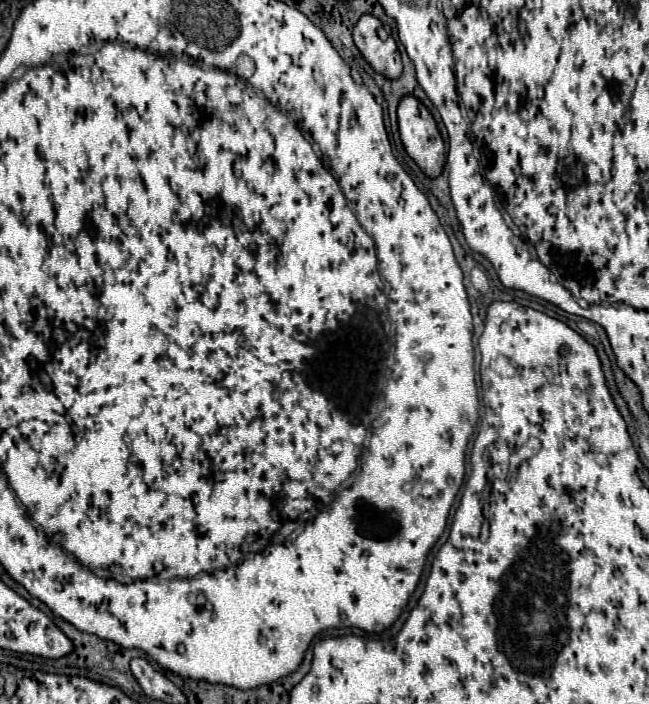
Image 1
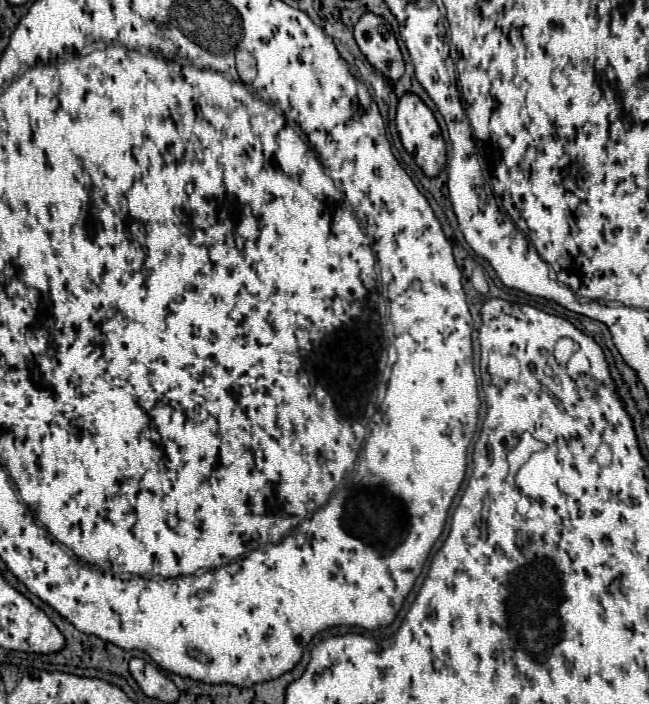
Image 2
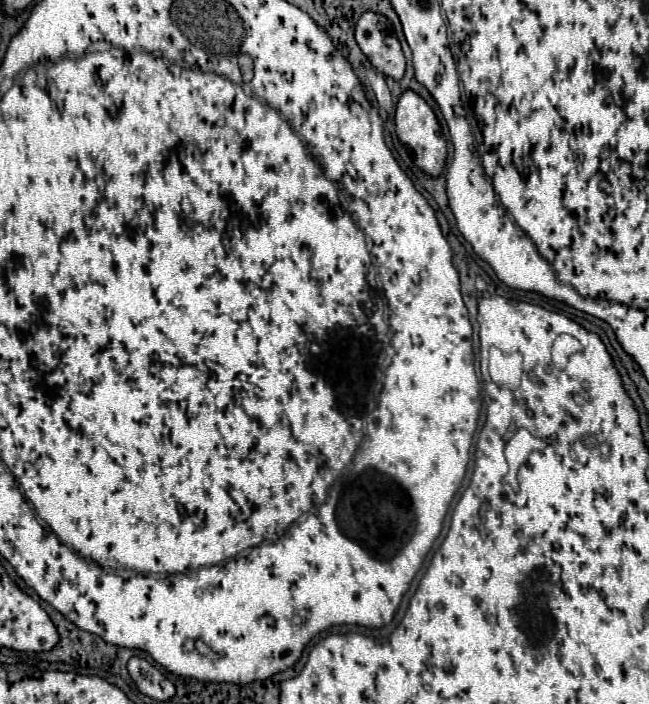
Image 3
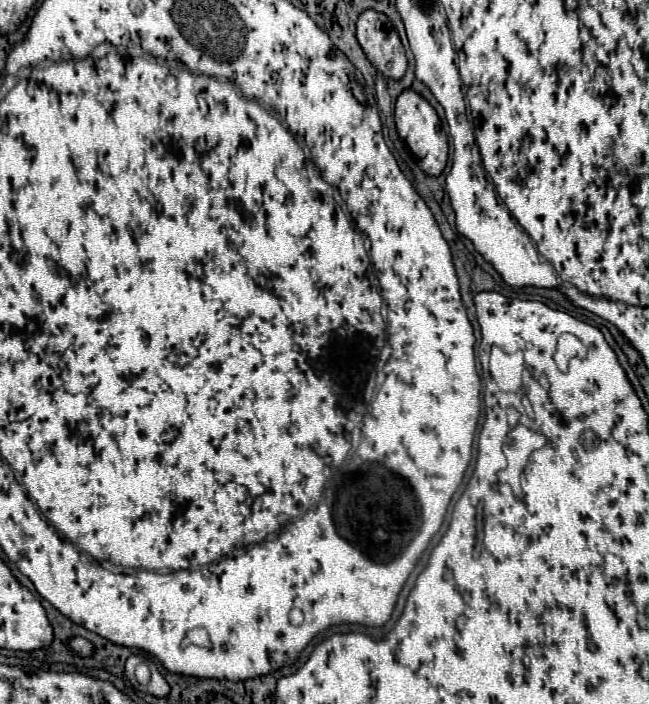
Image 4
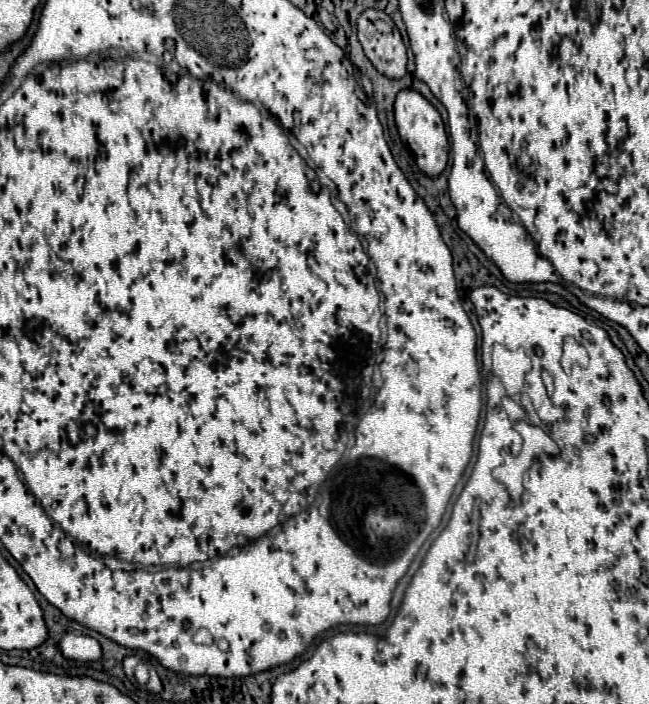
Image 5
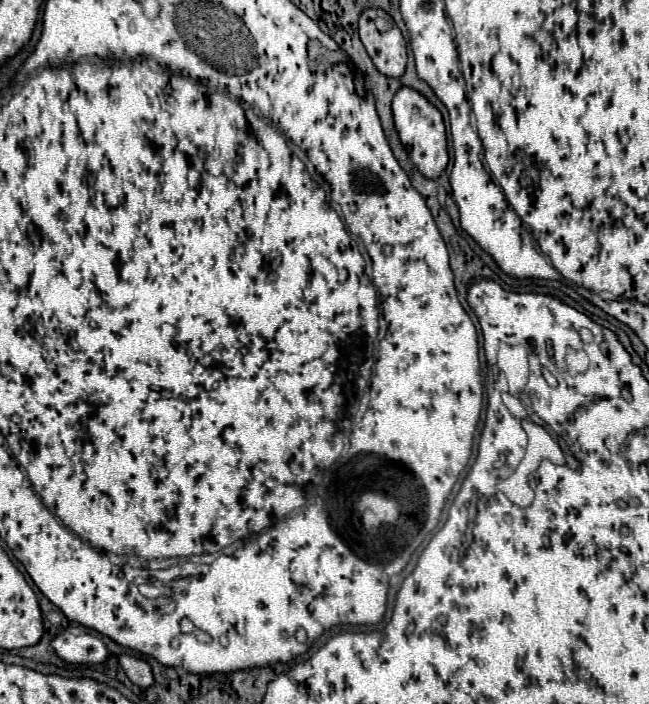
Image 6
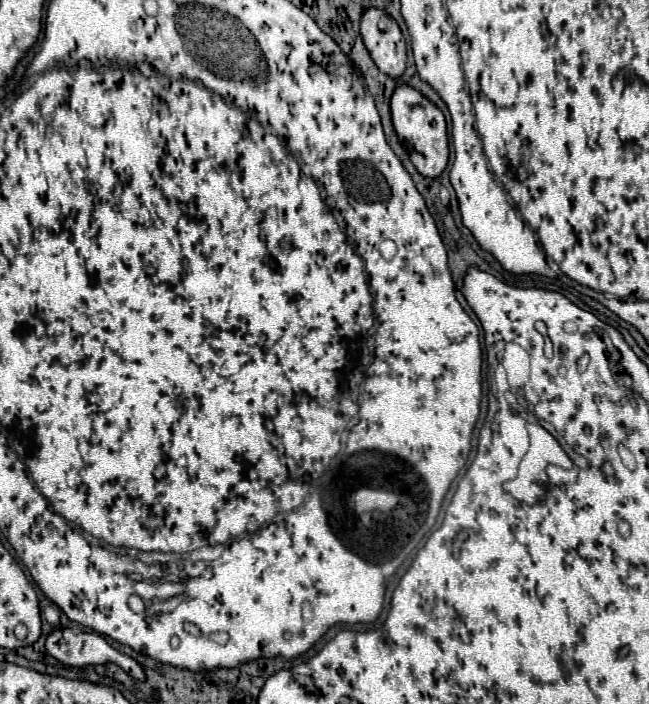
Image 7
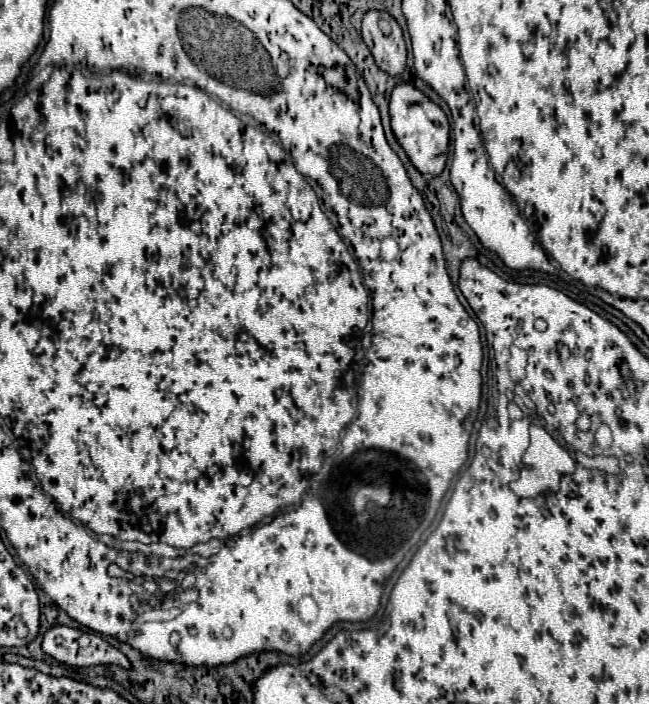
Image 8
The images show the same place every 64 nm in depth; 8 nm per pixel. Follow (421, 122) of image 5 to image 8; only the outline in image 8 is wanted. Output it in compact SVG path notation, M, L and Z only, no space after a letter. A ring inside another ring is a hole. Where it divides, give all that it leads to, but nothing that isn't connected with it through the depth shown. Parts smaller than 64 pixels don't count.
M402 82L392 90L390 96L390 116L392 116L392 132L398 144L406 150L408 158L422 174L438 176L446 166L448 156L448 118L440 106L436 106L430 98L426 98L412 84Z

